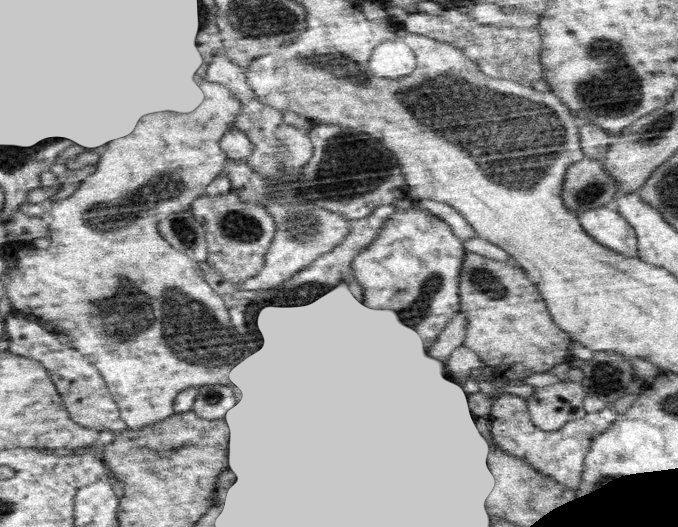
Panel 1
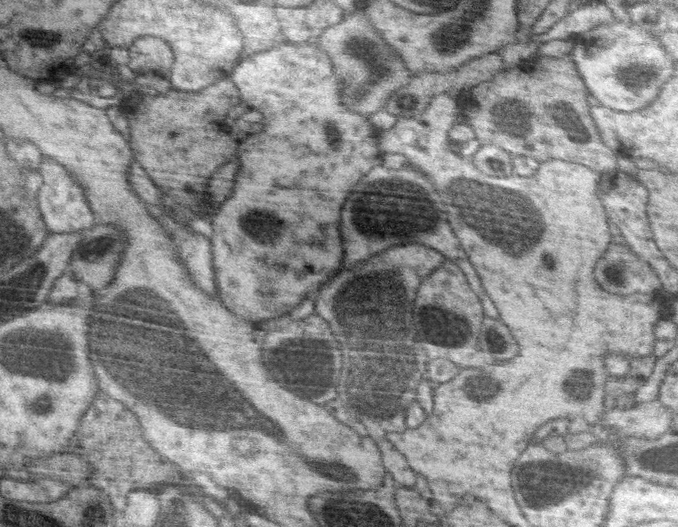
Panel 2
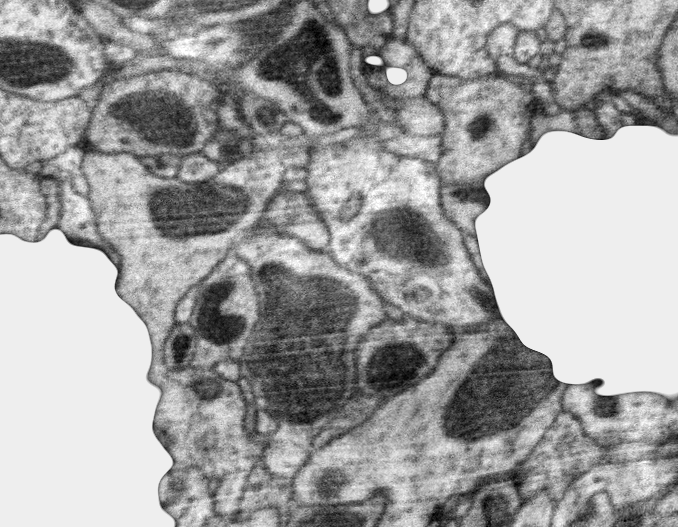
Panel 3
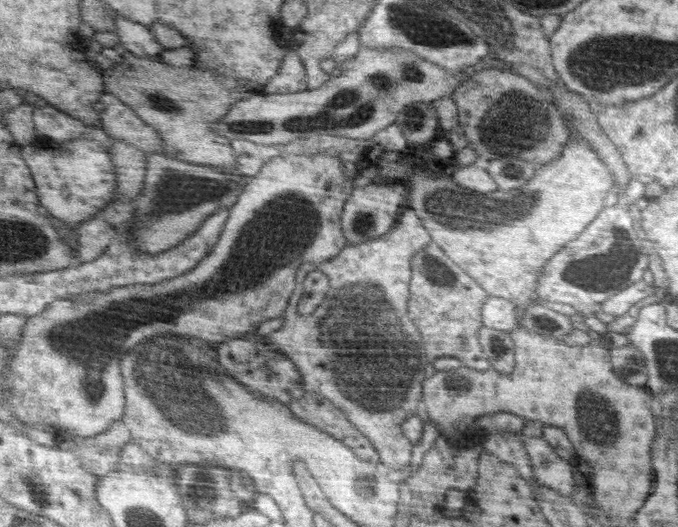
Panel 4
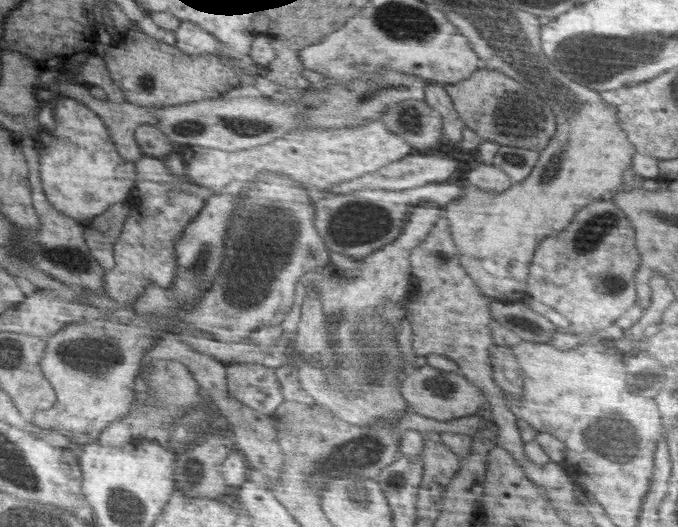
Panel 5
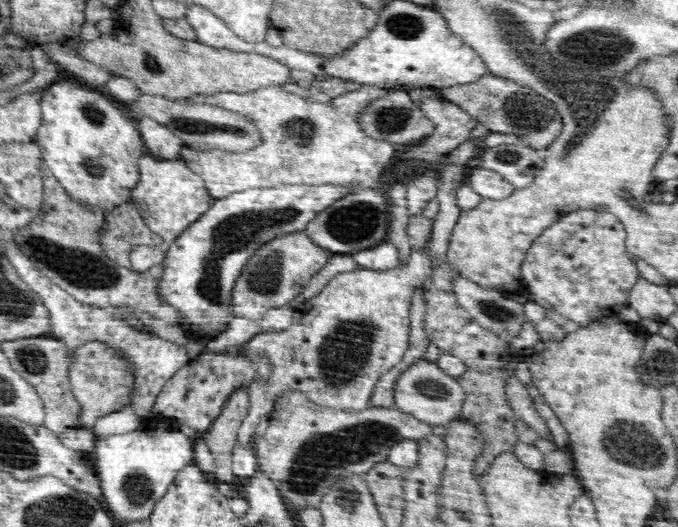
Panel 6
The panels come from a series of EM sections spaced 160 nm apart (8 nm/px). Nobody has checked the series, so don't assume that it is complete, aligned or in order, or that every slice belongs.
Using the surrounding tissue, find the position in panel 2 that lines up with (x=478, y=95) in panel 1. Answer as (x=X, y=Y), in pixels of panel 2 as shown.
(x=164, y=394)

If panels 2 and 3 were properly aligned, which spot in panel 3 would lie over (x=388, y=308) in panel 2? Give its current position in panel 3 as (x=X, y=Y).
(x=288, y=310)

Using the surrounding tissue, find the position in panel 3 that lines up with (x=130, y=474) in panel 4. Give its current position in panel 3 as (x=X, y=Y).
(x=545, y=474)

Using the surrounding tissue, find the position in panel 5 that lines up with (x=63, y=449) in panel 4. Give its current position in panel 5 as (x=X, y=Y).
(x=56, y=448)

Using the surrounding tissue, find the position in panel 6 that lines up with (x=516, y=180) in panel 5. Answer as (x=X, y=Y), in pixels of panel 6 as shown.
(x=517, y=180)

